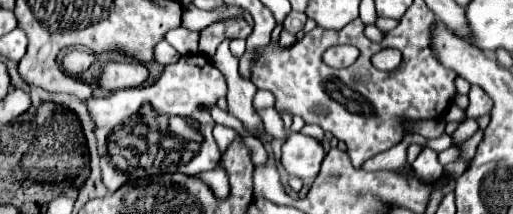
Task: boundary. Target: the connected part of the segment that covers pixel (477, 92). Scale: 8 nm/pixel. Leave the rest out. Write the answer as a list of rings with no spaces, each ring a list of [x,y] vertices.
[[[471,86],[471,92],[468,93],[469,105],[465,110],[465,118],[473,118],[477,120],[479,116],[489,114],[493,102],[489,102],[489,96],[479,88],[479,86]]]

